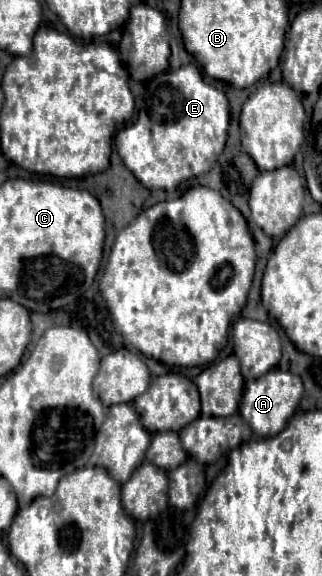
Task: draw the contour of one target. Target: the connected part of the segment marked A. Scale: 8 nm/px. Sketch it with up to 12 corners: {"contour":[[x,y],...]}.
{"contour":[[300,376],[244,380],[240,416],[276,436],[302,398]]}

